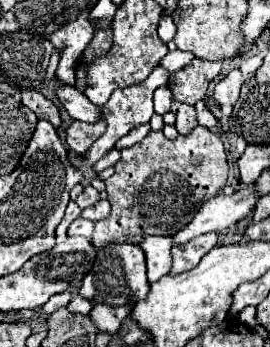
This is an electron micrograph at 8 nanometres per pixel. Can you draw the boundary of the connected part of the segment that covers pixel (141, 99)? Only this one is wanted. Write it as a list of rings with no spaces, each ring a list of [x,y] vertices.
[[[154,67],[154,71],[146,77],[146,81],[142,81],[142,83],[136,83],[136,85],[128,85],[128,87],[118,87],[118,89],[114,89],[114,93],[110,95],[110,99],[108,99],[108,103],[102,107],[102,111],[104,111],[104,119],[106,119],[106,123],[108,123],[108,129],[106,129],[106,133],[102,135],[102,139],[98,139],[84,155],[80,155],[80,159],[84,161],[84,165],[86,167],[92,167],[98,159],[102,159],[112,147],[114,147],[114,143],[120,139],[120,137],[124,137],[126,133],[130,133],[132,129],[136,129],[136,127],[140,127],[140,125],[144,125],[144,123],[148,123],[150,121],[150,117],[154,115],[154,103],[152,103],[152,97],[154,97],[154,91],[160,87],[160,85],[166,85],[168,83],[168,71],[164,69],[164,67]]]

